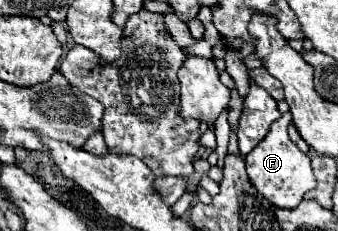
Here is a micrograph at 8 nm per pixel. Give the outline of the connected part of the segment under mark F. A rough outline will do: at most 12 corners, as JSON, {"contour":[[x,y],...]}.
{"contour":[[290,112],[244,158],[252,186],[296,208],[316,186],[288,138]]}

